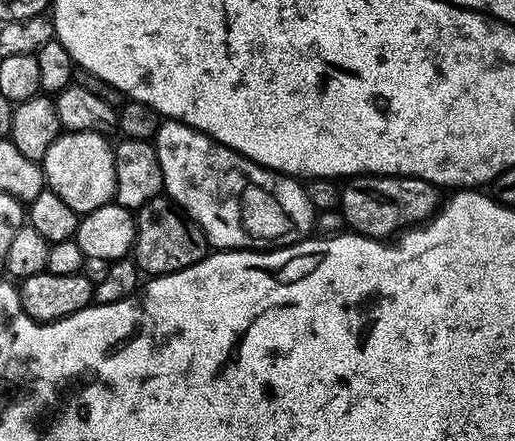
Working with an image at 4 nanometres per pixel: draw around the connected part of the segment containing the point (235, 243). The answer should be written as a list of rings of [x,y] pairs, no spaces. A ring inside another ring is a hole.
[[[161,121],[154,145],[158,152],[158,164],[162,164],[163,193],[177,202],[188,218],[198,224],[198,228],[202,228],[209,247],[217,251],[274,250],[302,242],[313,233],[318,211],[310,204],[304,186],[297,179],[251,162],[246,156],[215,142],[185,122]]]

